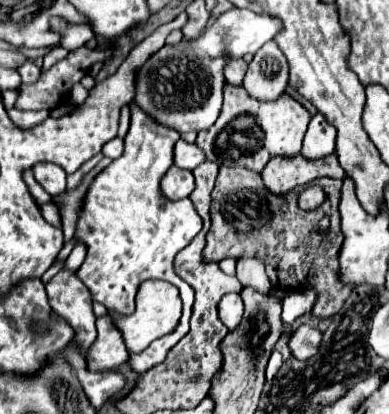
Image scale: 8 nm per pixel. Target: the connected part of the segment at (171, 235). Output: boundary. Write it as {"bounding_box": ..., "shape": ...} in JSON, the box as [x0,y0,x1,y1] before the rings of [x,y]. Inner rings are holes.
{"bounding_box":[77,102,203,374],"shape":[[[131,102],[131,128],[125,136],[125,152],[95,178],[77,224],[77,236],[87,244],[87,258],[77,270],[77,276],[93,298],[109,310],[117,310],[125,316],[133,314],[135,294],[143,280],[169,280],[181,292],[183,316],[175,332],[153,340],[145,352],[131,354],[129,364],[139,374],[161,364],[167,358],[167,352],[189,332],[193,308],[193,288],[175,274],[173,258],[195,238],[203,222],[189,198],[173,202],[163,196],[159,186],[163,174],[173,166],[173,146],[177,140],[177,130],[159,124]]]}

